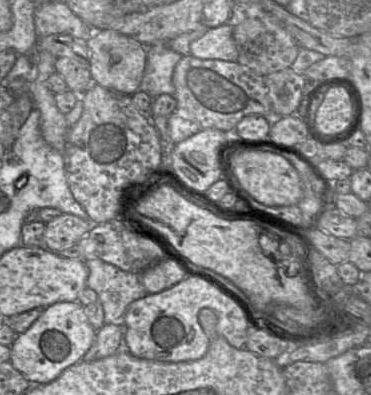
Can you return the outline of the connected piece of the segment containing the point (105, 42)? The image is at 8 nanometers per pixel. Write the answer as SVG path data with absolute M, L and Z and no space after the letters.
M114 30L94 31L85 44L89 51L89 70L93 83L127 95L133 95L140 89L146 68L146 46Z

